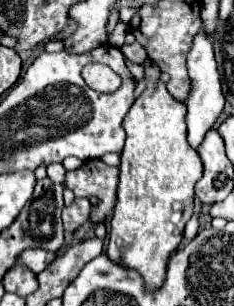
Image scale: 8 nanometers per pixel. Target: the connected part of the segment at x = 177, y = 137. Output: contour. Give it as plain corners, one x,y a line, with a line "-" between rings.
145,70
145,78
149,80
147,90
135,100
135,104
123,120
127,140
121,152
121,178
117,188
117,204
111,218
107,256
115,262
123,262
123,266
135,268
145,278
147,290
155,290
163,284
167,258
181,244
183,228
187,220
193,216
193,188
203,174
203,166
201,156
195,148
189,146
185,138
185,104
175,100
167,92
165,84
159,82
157,70

